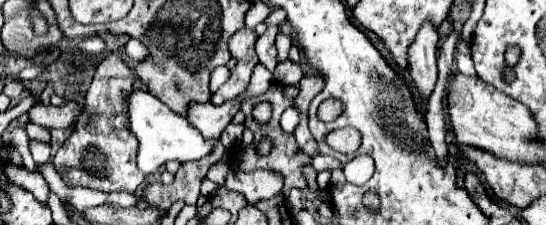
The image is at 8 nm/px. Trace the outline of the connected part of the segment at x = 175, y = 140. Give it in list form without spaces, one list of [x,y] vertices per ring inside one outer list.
[[[143,88],[129,90],[125,98],[125,110],[127,110],[127,128],[139,140],[137,166],[143,174],[153,174],[163,166],[163,162],[169,162],[169,160],[179,160],[179,162],[199,160],[207,156],[215,144],[215,140],[211,142],[203,140],[203,136],[183,116],[175,114],[149,90],[143,90]]]

